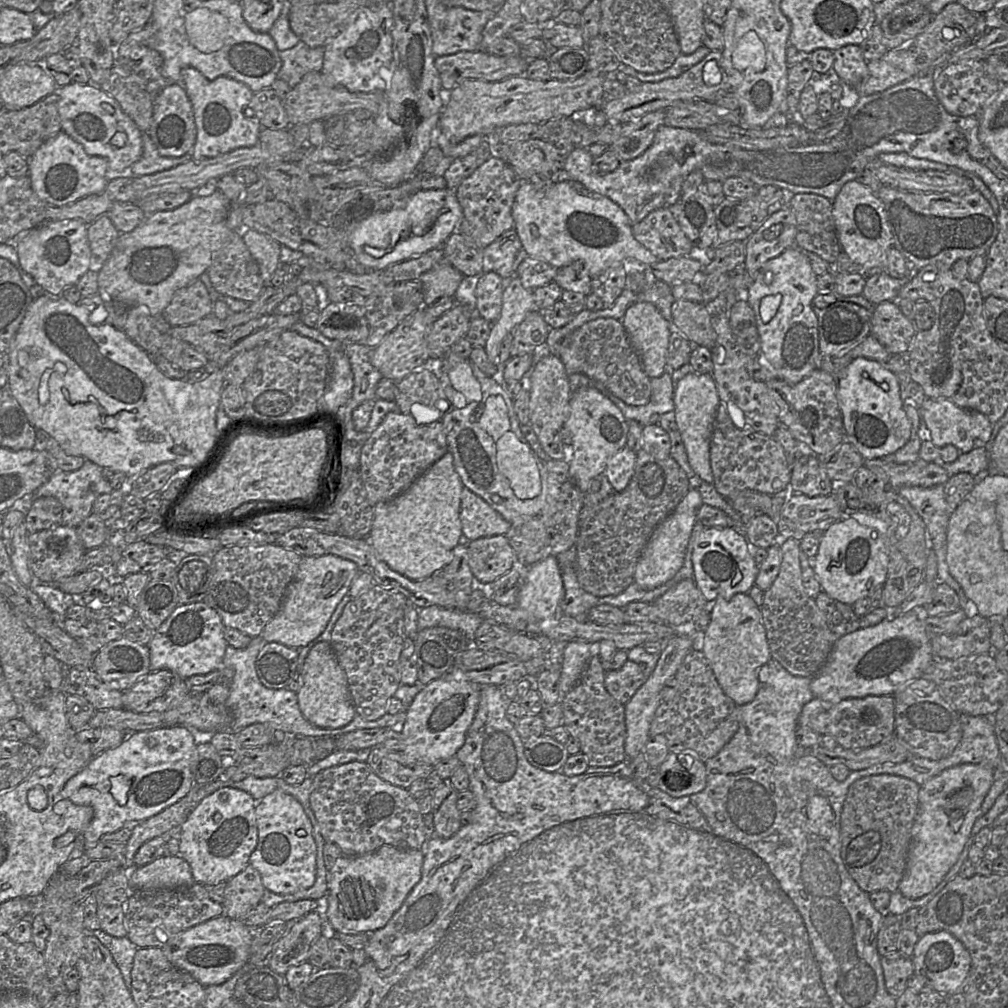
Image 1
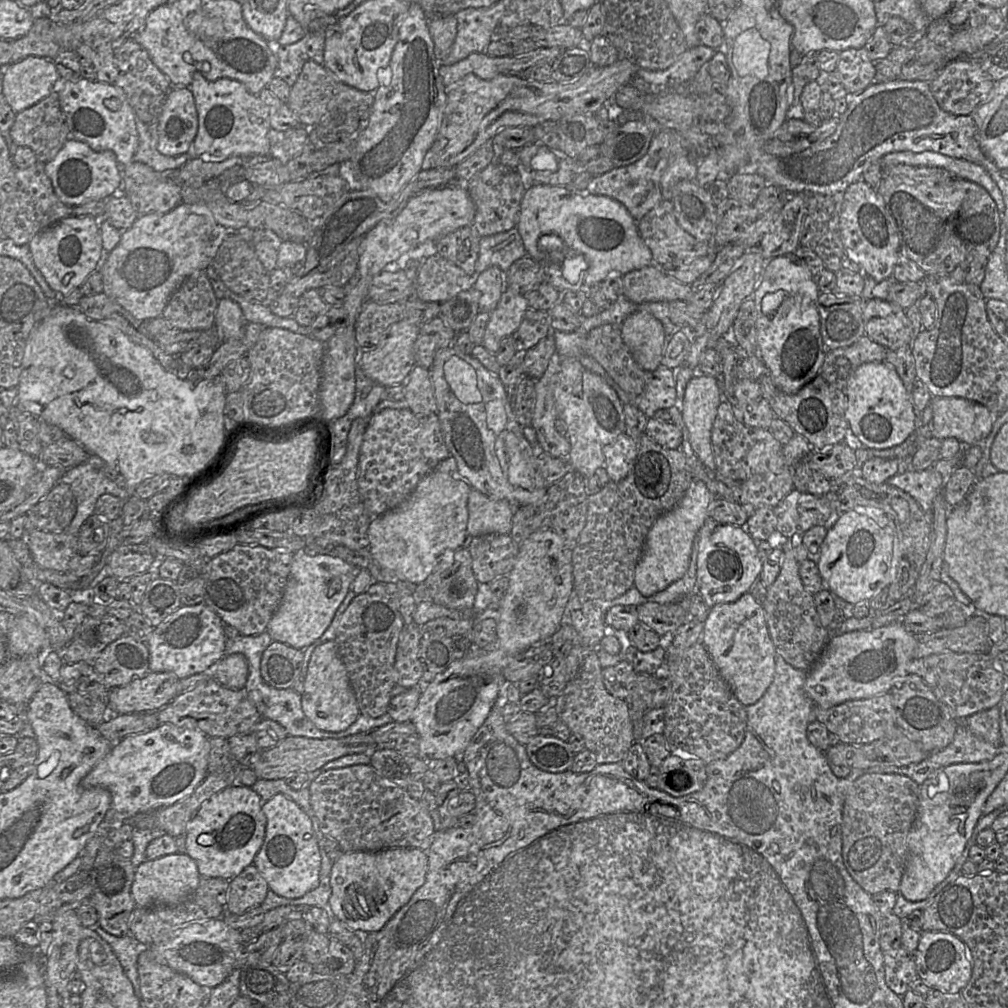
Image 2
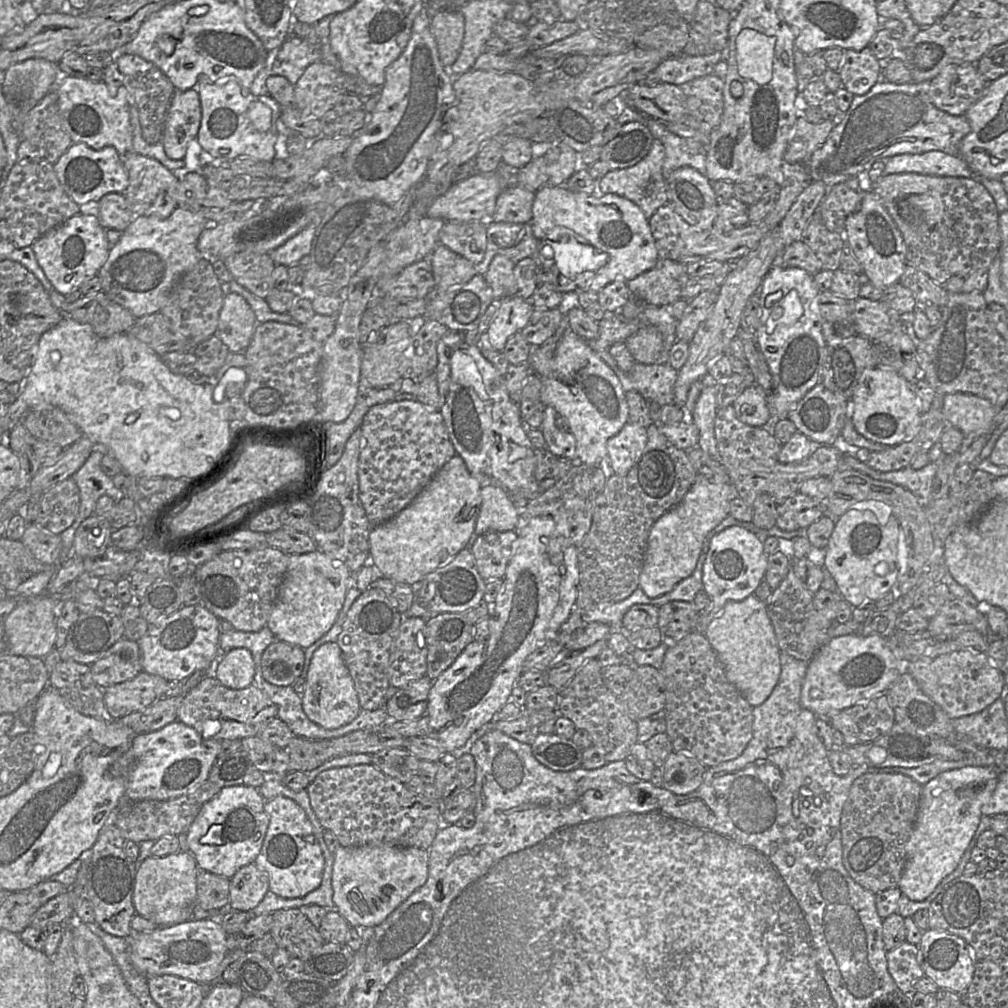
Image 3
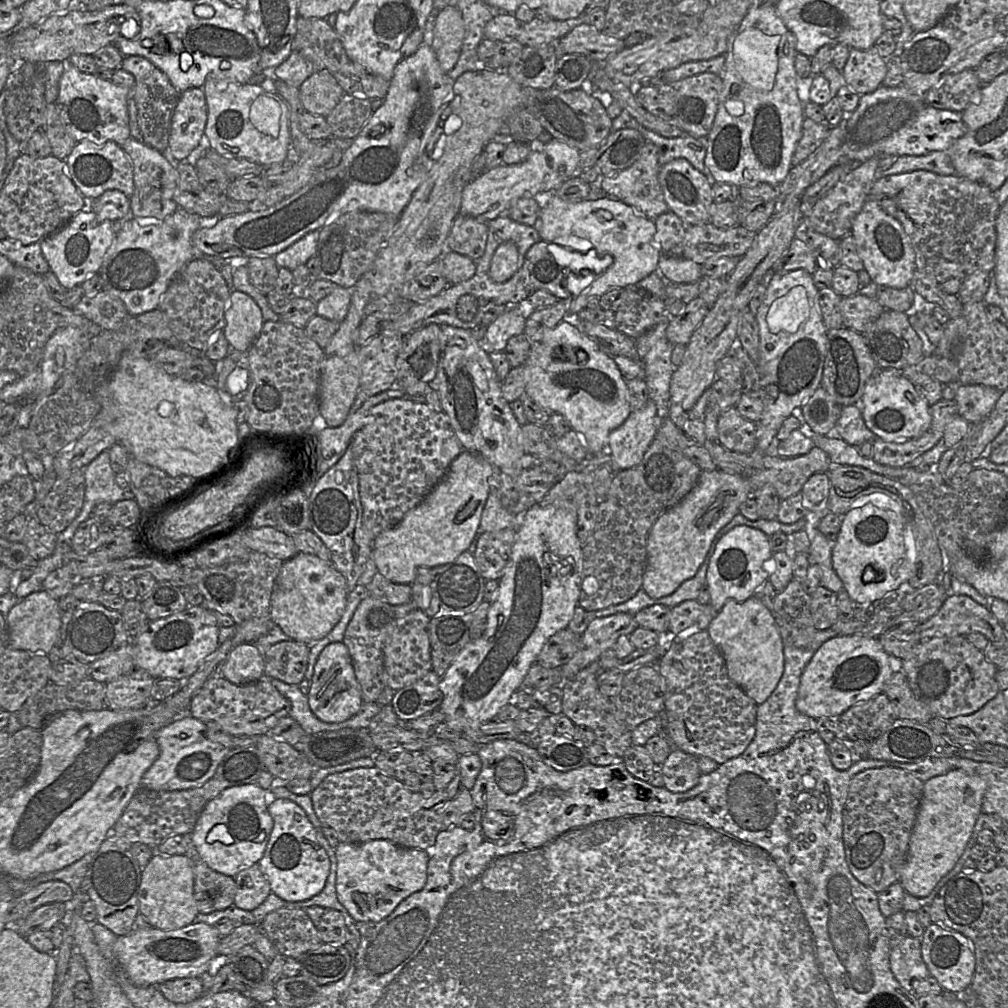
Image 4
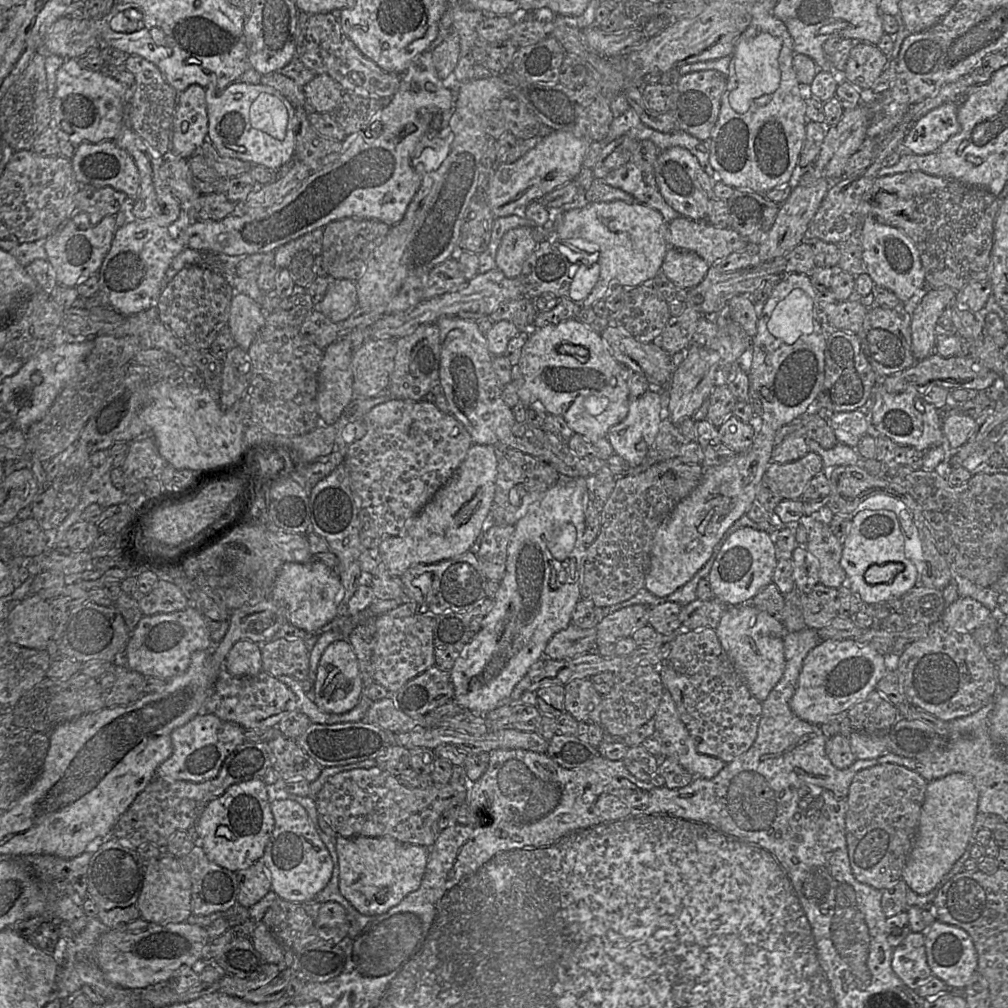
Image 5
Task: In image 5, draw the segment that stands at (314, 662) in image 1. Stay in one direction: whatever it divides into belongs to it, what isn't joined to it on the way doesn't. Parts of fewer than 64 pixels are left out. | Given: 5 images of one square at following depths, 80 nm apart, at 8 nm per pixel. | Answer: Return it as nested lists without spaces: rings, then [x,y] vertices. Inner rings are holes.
[[[347,639],[331,643],[321,656],[316,680],[313,684],[313,701],[326,713],[343,714],[352,710],[363,694],[363,682],[358,660]]]

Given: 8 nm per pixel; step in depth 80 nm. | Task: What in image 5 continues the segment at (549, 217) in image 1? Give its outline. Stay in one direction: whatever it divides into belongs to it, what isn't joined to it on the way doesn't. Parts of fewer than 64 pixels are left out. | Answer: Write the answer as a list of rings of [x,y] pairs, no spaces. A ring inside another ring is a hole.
[[[619,200],[589,202],[583,207],[564,210],[554,237],[563,245],[567,244],[567,238],[583,238],[599,247],[599,276],[588,295],[579,303],[584,309],[604,300],[614,288],[650,284],[661,272],[665,255],[670,248],[668,223],[660,212],[638,202]]]

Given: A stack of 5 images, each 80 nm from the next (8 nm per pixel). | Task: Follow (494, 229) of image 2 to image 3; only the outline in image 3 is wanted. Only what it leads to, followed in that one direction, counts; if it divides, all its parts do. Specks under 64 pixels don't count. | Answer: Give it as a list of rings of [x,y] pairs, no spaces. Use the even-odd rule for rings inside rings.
[[[519,186],[506,188],[497,198],[489,220],[495,222],[529,223],[535,192]]]

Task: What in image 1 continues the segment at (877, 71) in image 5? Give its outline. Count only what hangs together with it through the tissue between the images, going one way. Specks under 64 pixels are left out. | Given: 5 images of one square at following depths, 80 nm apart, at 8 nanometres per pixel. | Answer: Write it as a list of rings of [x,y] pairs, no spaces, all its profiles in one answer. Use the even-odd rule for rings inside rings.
[[[846,45],[834,52],[832,71],[842,84],[850,87],[861,84],[868,75],[868,62],[864,59],[860,46]]]

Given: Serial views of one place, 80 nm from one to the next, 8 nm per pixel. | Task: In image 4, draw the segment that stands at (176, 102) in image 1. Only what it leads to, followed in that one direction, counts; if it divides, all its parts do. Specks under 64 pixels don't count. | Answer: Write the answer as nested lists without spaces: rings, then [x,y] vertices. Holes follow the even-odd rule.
[[[190,88],[179,94],[172,115],[169,149],[173,157],[185,160],[200,143],[207,123],[207,103],[202,88]]]

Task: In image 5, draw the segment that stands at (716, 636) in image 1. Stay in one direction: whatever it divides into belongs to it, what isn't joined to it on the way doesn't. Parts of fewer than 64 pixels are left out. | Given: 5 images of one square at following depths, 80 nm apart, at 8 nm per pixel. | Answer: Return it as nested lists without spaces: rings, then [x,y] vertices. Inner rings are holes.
[[[751,603],[730,605],[726,608],[715,632],[721,646],[751,694],[763,702],[784,673],[785,628],[783,624]]]

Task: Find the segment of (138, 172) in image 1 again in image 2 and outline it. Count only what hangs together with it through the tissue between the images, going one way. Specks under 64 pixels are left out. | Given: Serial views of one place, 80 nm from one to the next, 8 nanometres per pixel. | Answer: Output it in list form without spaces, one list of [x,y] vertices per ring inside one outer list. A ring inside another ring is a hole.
[[[136,117],[136,129],[138,147],[133,161],[144,163],[157,172],[176,172],[189,160],[188,153],[165,156],[158,151],[157,124],[146,124]]]

